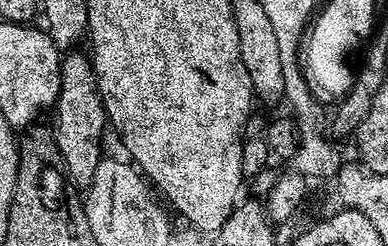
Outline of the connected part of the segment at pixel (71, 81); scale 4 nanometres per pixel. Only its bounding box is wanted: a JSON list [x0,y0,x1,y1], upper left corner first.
[53,53,109,189]

